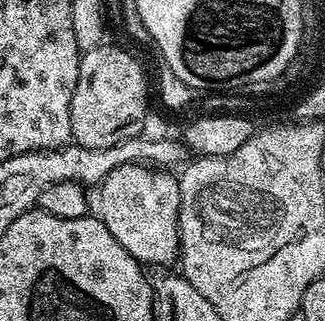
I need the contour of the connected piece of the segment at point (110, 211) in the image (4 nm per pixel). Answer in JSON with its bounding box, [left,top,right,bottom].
[96,162,180,268]

